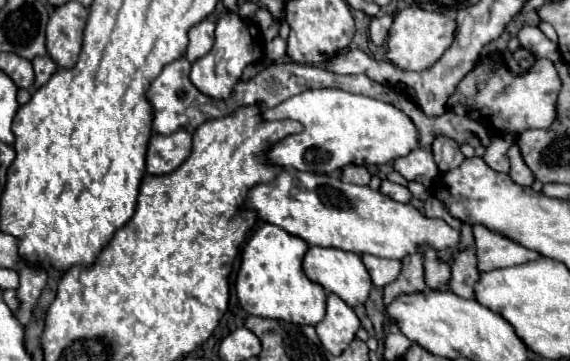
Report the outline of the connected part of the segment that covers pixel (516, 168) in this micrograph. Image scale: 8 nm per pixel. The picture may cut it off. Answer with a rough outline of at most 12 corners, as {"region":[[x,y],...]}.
{"region":[[516,145],[510,147],[510,177],[516,185],[530,187],[532,171],[522,163]]}

